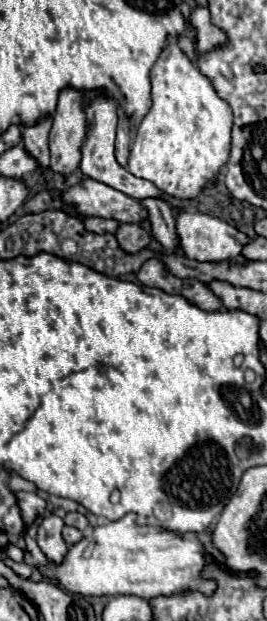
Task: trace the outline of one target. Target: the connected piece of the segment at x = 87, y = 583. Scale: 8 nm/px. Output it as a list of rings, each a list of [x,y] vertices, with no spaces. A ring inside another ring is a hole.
[[[42,515],[34,519],[28,531],[26,545],[26,563],[30,567],[38,567],[46,579],[56,579],[64,589],[80,595],[136,595],[144,599],[154,597],[170,597],[182,595],[186,591],[200,591],[204,595],[212,595],[216,591],[214,579],[204,579],[202,569],[206,563],[224,565],[224,555],[212,545],[212,533],[178,533],[164,527],[148,527],[138,525],[134,515],[122,517],[118,521],[110,521],[106,525],[98,525],[92,529],[92,535],[84,537],[80,543],[72,545],[66,553],[62,565],[50,565],[36,545],[36,529],[42,521]],[[92,545],[92,555],[86,557],[84,551]]]

